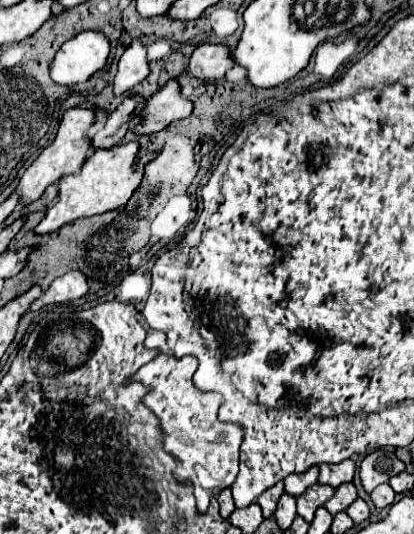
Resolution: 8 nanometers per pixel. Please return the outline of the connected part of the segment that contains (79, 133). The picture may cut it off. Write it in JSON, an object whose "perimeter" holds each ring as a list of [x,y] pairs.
{"perimeter":[[[69,108],[69,110],[65,110],[53,144],[47,146],[39,154],[39,158],[27,168],[27,172],[23,174],[23,178],[17,186],[17,192],[21,194],[21,202],[25,206],[39,200],[39,196],[45,192],[45,188],[49,184],[55,184],[65,174],[77,174],[81,170],[81,166],[87,160],[87,154],[91,150],[91,138],[87,136],[87,130],[93,126],[93,122],[95,122],[95,110],[91,110],[91,108]]]}

